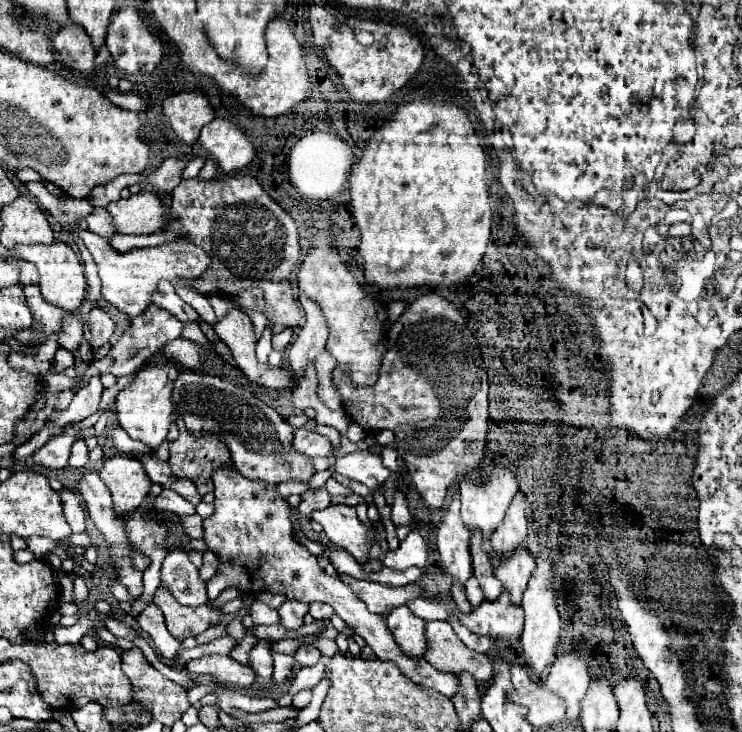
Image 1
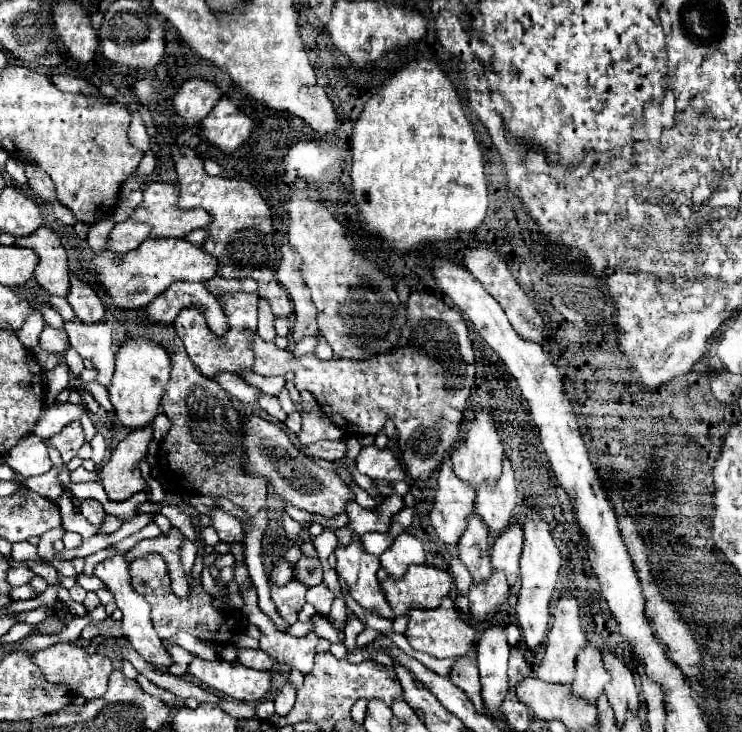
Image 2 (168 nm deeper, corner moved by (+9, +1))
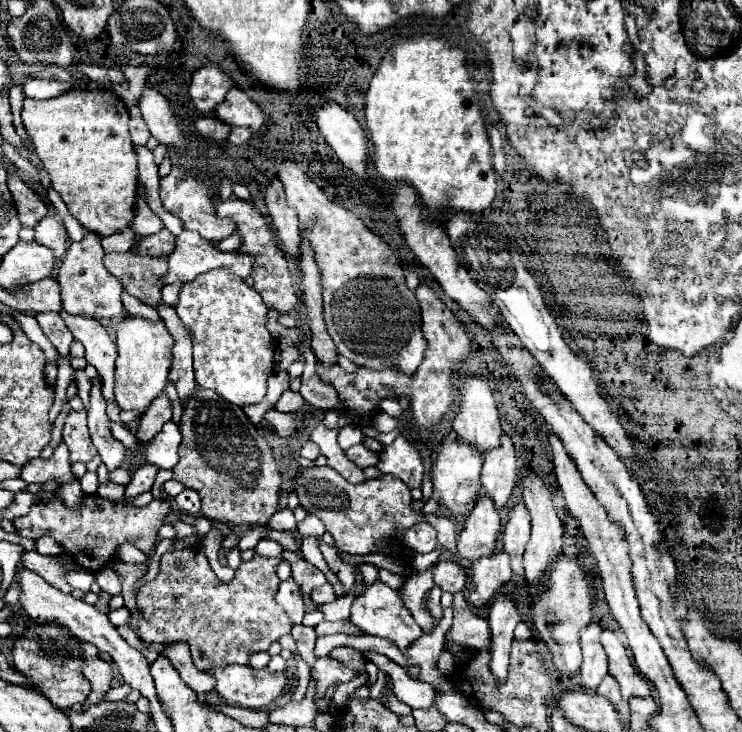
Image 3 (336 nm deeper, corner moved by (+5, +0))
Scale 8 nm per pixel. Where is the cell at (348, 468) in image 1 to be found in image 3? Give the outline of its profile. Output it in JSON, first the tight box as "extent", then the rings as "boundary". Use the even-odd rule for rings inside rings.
{"extent":[378,435,424,489],"boundary":[[[404,435],[396,437],[396,441],[380,453],[378,469],[382,473],[390,473],[402,479],[410,489],[420,487],[422,483],[424,467],[422,467],[420,453],[414,449],[414,445]]]}

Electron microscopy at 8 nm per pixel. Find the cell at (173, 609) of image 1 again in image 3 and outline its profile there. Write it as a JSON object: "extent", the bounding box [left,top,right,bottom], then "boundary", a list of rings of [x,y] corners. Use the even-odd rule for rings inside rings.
{"extent":[136,545,292,669],"boundary":[[[196,545],[182,551],[168,551],[160,561],[160,573],[156,579],[144,583],[136,591],[136,605],[142,611],[142,619],[138,623],[138,637],[144,643],[168,643],[168,641],[188,641],[194,665],[200,669],[214,669],[226,665],[248,665],[250,655],[258,651],[266,651],[272,641],[278,641],[282,635],[290,633],[292,621],[274,601],[280,579],[276,575],[276,567],[282,557],[262,557],[255,554],[250,561],[242,561],[236,569],[232,583],[224,583],[210,569],[206,553]]]}

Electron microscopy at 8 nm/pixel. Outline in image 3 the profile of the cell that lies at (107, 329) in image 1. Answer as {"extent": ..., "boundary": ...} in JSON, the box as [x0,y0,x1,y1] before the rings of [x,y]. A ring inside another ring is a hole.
{"extent":[58,233,124,319],"boundary":[[[88,233],[80,243],[72,243],[68,247],[66,257],[58,269],[58,283],[62,287],[62,309],[66,313],[72,313],[72,315],[86,313],[96,319],[122,315],[124,311],[120,301],[122,285],[114,275],[106,271],[102,257],[104,257],[104,251],[100,245],[100,237],[94,233]]]}

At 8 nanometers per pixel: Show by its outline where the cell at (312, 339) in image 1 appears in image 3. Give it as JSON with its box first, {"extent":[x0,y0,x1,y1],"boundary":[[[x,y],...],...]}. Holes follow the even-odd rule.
{"extent":[266,179,300,255],"boundary":[[[272,179],[266,189],[266,207],[276,227],[276,237],[282,249],[290,255],[298,255],[300,251],[300,223],[298,215],[286,203],[284,187],[280,179]]]}

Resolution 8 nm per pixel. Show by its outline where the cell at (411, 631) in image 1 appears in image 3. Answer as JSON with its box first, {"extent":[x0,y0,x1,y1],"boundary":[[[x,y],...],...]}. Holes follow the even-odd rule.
{"extent":[446,593,490,649],"boundary":[[[454,593],[454,623],[446,635],[446,643],[460,643],[470,649],[484,649],[490,645],[488,621],[468,605],[462,593]]]}

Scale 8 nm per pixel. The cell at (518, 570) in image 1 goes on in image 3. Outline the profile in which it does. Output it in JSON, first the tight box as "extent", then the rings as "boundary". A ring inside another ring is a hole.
{"extent":[502,501,530,577],"boundary":[[[520,501],[518,505],[512,507],[510,511],[510,519],[504,527],[502,533],[502,549],[510,555],[510,563],[512,563],[512,571],[518,577],[524,577],[524,567],[522,567],[522,555],[524,555],[524,547],[528,543],[530,537],[530,515],[528,509],[524,507],[524,503]]]}

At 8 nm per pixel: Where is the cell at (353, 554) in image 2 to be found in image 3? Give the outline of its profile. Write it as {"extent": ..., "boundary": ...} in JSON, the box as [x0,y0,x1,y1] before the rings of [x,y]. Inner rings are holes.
{"extent":[350,581,422,651],"boundary":[[[376,581],[374,585],[368,585],[364,595],[354,599],[350,621],[354,625],[358,625],[360,629],[364,629],[364,633],[368,633],[368,635],[384,637],[384,639],[392,641],[400,651],[406,651],[418,637],[422,637],[422,629],[416,625],[416,621],[408,613],[408,609],[404,609],[398,593],[382,581]]]}

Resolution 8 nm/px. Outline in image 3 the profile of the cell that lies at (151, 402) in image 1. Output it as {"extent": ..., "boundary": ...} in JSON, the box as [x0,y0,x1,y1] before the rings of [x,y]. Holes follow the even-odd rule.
{"extent":[116,317,174,413],"boundary":[[[126,317],[118,325],[118,359],[116,359],[116,403],[122,411],[144,413],[148,405],[164,391],[168,381],[168,365],[172,365],[174,339],[164,321],[150,321],[144,317]]]}

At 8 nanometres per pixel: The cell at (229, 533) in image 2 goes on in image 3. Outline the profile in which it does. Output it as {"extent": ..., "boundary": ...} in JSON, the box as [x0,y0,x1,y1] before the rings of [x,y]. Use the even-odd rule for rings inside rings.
{"extent":[254,539,284,557],"boundary":[[[262,539],[254,549],[256,549],[256,553],[268,555],[268,557],[282,557],[282,553],[284,553],[284,547],[274,539]]]}

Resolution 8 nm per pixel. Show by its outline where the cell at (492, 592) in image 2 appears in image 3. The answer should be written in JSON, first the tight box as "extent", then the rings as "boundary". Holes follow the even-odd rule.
{"extent":[468,551,512,607],"boundary":[[[496,551],[490,557],[482,557],[474,561],[472,579],[468,587],[468,601],[474,607],[486,605],[510,579],[512,579],[510,557],[504,551]]]}

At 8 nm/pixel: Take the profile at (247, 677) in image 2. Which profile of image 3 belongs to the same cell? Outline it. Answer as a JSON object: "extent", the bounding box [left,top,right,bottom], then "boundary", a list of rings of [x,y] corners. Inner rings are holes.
{"extent":[208,665,286,709],"boundary":[[[242,665],[212,669],[208,673],[216,677],[216,693],[220,693],[220,697],[248,709],[268,707],[286,685],[284,673],[270,673],[268,669]]]}

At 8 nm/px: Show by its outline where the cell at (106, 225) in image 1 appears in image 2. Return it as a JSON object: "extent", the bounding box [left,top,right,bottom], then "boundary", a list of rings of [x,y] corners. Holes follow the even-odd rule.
{"extent":[108,220,150,252],"boundary":[[[132,220],[118,222],[108,234],[108,246],[114,252],[128,252],[132,248],[138,248],[150,234],[148,224],[138,224]]]}

